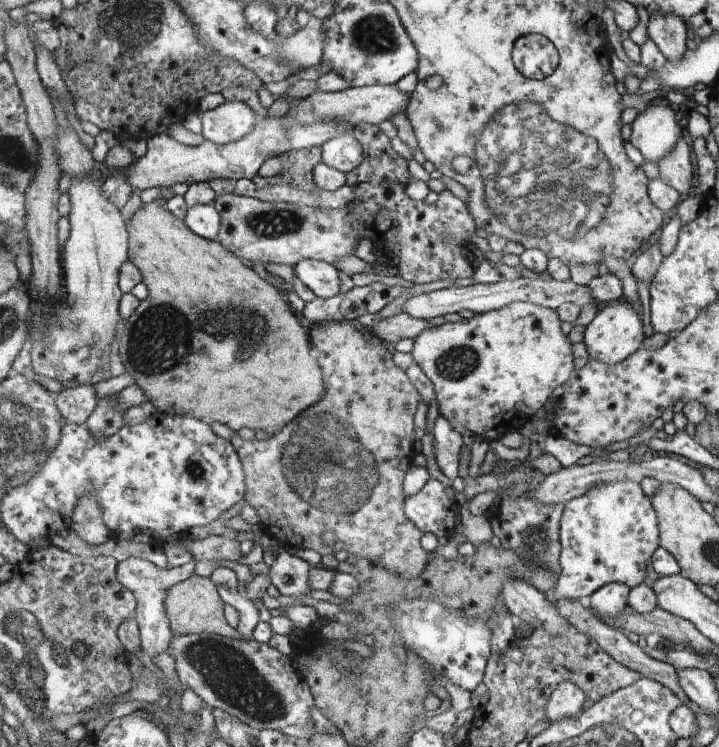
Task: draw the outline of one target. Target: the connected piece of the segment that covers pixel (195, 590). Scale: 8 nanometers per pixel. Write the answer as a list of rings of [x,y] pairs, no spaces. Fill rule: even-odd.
[[[192,574],[189,578],[174,584],[167,590],[165,614],[167,614],[169,626],[175,636],[216,633],[231,639],[238,639],[237,632],[227,624],[223,610],[225,610],[225,604],[223,604],[223,600],[217,592],[217,586],[211,577],[204,578]]]

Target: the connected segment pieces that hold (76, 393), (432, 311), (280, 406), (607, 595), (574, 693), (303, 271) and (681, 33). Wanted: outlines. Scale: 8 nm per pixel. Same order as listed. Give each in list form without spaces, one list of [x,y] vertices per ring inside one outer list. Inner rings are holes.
[[[93,384],[64,388],[57,397],[57,406],[68,423],[84,424],[92,417],[100,399]]]
[[[519,278],[515,281],[502,280],[495,284],[473,284],[463,288],[455,287],[434,291],[433,293],[423,293],[417,297],[411,297],[407,302],[401,305],[401,313],[407,312],[414,318],[419,320],[431,320],[431,318],[439,318],[445,314],[454,314],[457,312],[473,312],[477,314],[485,314],[493,310],[501,310],[513,302],[533,302],[546,308],[559,309],[563,304],[574,303],[579,306],[587,306],[587,304],[597,304],[597,301],[591,296],[589,287],[582,287],[575,282],[559,281],[559,280],[529,280],[529,278]]]
[[[157,202],[153,204],[144,204],[138,210],[131,220],[128,222],[129,235],[131,236],[129,244],[129,259],[137,264],[137,268],[144,275],[144,285],[148,289],[148,297],[141,301],[139,308],[133,312],[124,321],[124,332],[119,341],[119,354],[124,364],[127,374],[131,376],[134,384],[143,388],[143,392],[150,396],[150,408],[163,411],[169,414],[189,416],[207,420],[211,422],[219,422],[233,431],[241,430],[241,428],[249,428],[255,430],[264,430],[271,436],[282,432],[283,428],[295,420],[305,408],[309,410],[309,406],[313,407],[321,402],[321,398],[327,392],[328,384],[325,383],[324,371],[321,369],[320,363],[316,356],[311,356],[311,340],[307,336],[307,332],[303,330],[298,314],[291,310],[291,306],[284,292],[279,292],[273,284],[269,284],[263,280],[261,276],[253,268],[247,268],[231,250],[223,246],[221,242],[202,238],[199,234],[195,234],[186,222],[181,218],[175,218],[175,214],[171,214],[164,206],[159,206]]]
[[[621,582],[605,584],[597,590],[587,601],[601,616],[615,618],[619,616],[629,603],[631,588]]]
[[[563,682],[549,700],[549,710],[545,710],[545,719],[550,723],[575,717],[587,706],[587,691],[575,682]]]
[[[307,259],[294,268],[305,285],[320,298],[332,298],[341,293],[342,273],[333,263]]]
[[[655,12],[649,14],[648,37],[652,39],[668,60],[679,62],[687,52],[689,30],[687,23],[677,14]]]

